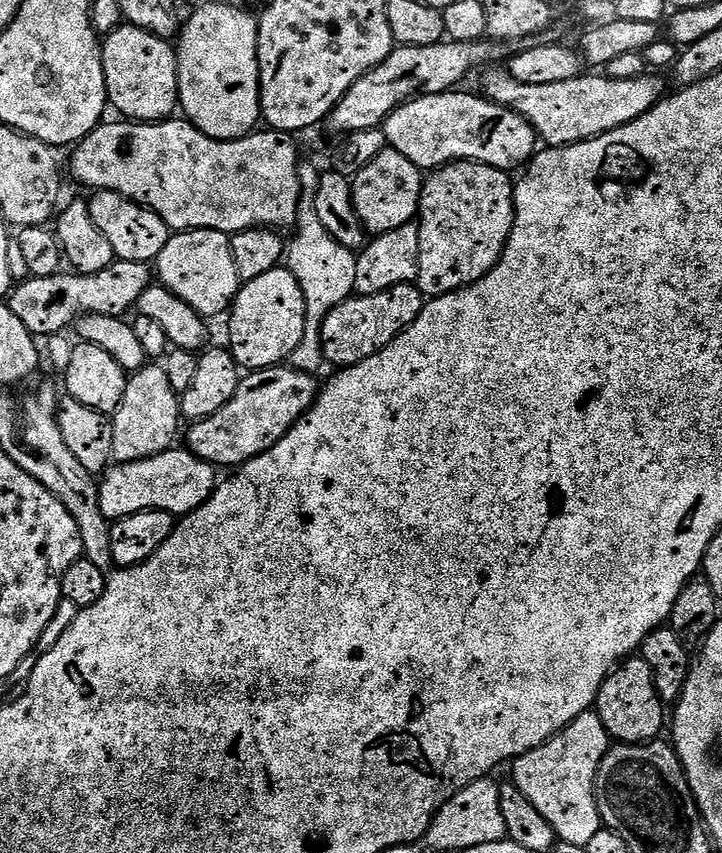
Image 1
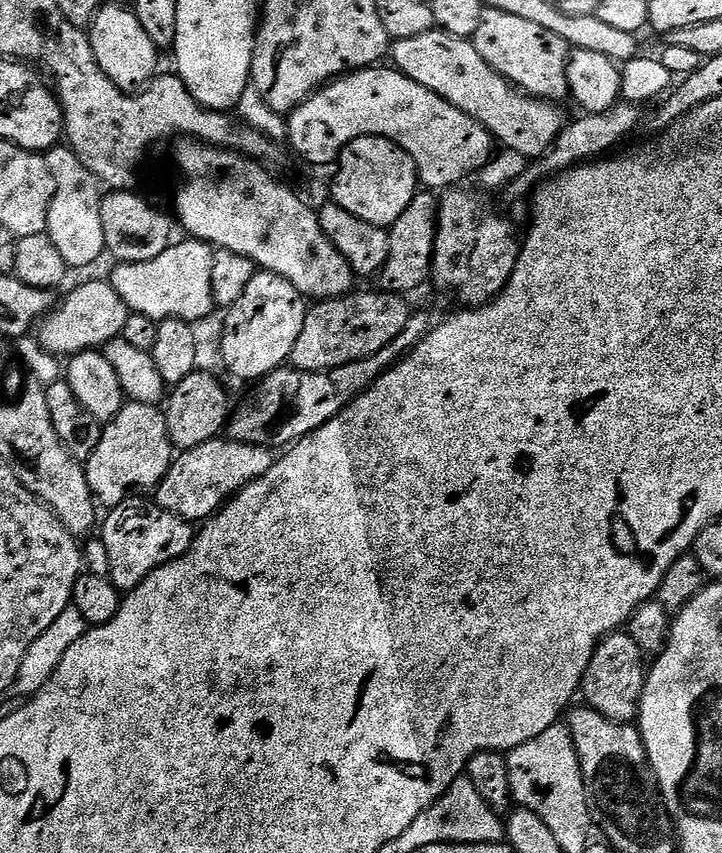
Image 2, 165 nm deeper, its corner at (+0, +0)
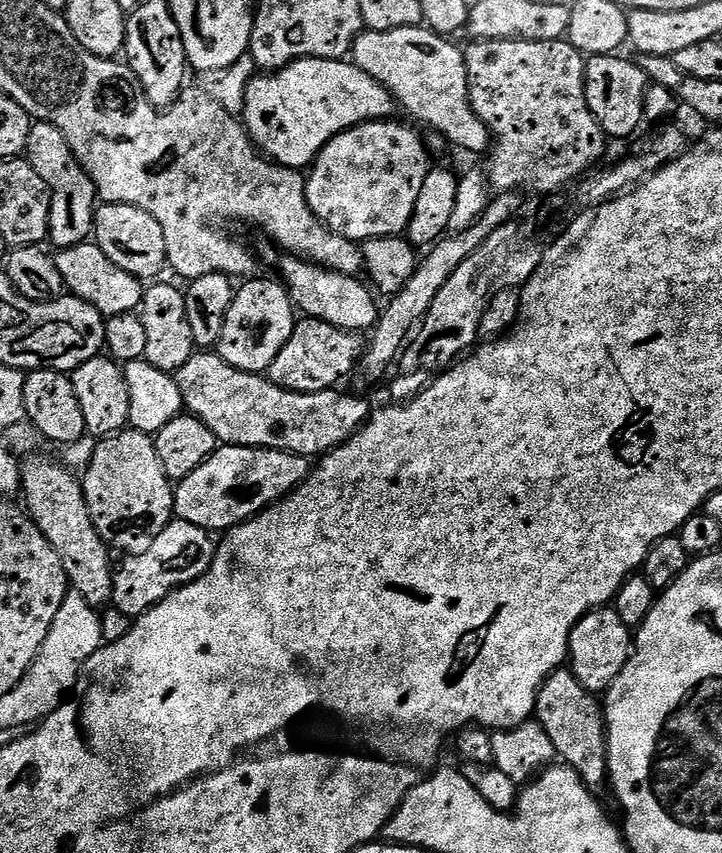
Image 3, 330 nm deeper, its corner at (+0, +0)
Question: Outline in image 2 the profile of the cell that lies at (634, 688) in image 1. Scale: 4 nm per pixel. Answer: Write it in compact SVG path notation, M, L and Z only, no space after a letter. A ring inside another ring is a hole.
M624 630L614 632L611 636L605 636L594 650L584 675L582 696L588 699L585 700L587 707L593 708L598 714L619 724L630 724L640 714L645 675L646 657L638 646L634 646L634 638L630 638Z

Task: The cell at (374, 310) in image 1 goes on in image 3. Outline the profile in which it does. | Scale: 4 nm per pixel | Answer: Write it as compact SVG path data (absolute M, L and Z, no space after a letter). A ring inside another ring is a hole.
M311 318L297 319L296 329L290 334L290 342L278 350L278 358L270 362L267 377L278 386L289 388L292 392L321 392L327 388L336 388L339 380L344 380L352 371L357 371L358 365L363 361L366 340L361 333L347 332L338 326L332 326L325 320Z

